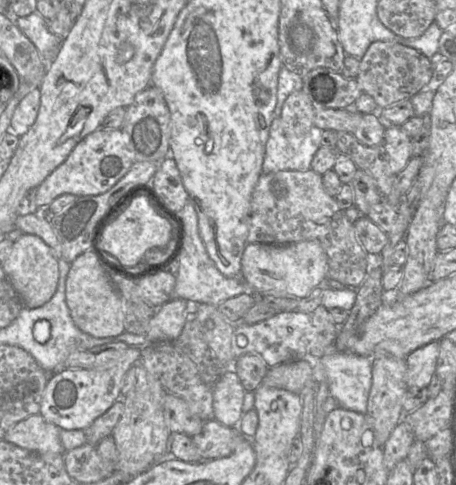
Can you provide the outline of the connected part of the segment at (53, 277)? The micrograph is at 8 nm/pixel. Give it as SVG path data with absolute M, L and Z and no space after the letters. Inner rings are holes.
M23 233L14 241L2 268L23 307L30 309L41 307L56 292L59 279L58 260L53 256L50 247L36 235Z

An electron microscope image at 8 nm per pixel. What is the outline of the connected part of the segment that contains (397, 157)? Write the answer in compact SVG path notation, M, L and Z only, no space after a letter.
M401 127L385 130L382 146L387 154L391 173L397 175L412 157L411 137Z

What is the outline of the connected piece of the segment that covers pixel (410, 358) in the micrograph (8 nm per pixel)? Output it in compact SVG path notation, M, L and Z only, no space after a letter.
M439 341L430 342L412 351L405 357L405 383L408 388L427 387L435 374L439 355Z

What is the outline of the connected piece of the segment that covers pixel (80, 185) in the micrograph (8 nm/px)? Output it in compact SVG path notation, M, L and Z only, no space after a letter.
M99 128L83 138L71 151L67 159L59 165L38 187L35 204L49 206L58 196L70 193L79 196L99 195L113 187L134 163L133 149L127 134L122 129Z

